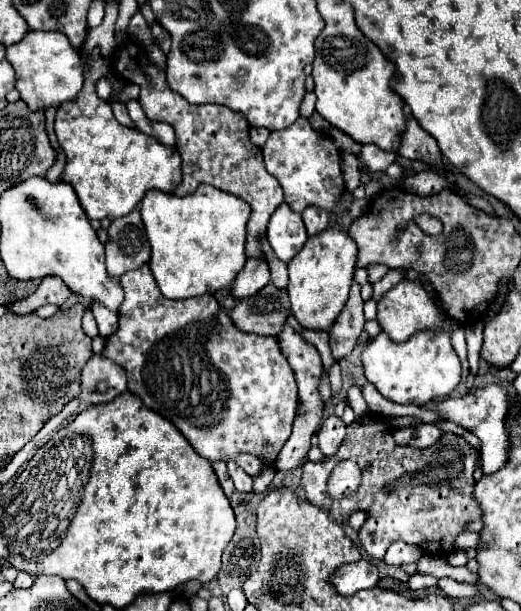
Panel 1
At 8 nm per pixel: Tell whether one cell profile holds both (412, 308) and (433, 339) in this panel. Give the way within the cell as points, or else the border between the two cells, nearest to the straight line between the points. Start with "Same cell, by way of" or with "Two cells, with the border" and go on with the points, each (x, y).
Two cells, with the border (382, 331), (393, 342), (406, 342), (419, 330), (448, 327), (445, 318)

